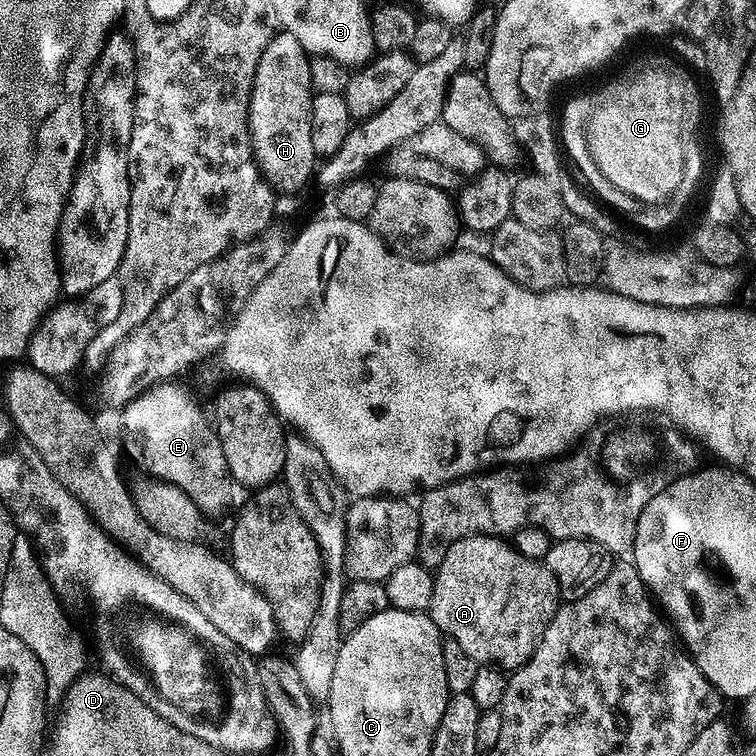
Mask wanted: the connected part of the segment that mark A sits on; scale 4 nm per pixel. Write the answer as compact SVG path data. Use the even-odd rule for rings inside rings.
M467 536L458 542L454 542L454 546L450 546L450 550L446 550L446 558L442 558L440 565L434 569L432 581L434 582L434 594L430 598L427 613L431 616L433 622L440 627L441 633L447 639L458 642L458 646L462 646L462 650L466 650L466 654L470 654L470 658L474 658L477 664L501 670L518 669L532 657L542 634L546 630L546 626L552 621L557 608L562 603L560 587L552 571L541 561L524 557L507 539L498 536Z

